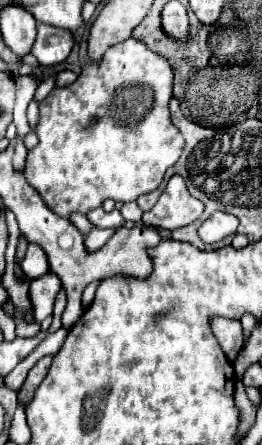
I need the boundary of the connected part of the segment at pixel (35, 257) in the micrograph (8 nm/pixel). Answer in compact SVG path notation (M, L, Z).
M29 244L28 250L26 250L26 256L22 260L22 270L24 274L30 278L30 280L36 280L44 274L50 272L50 266L48 266L48 258L46 258L46 252L36 246L36 244Z

